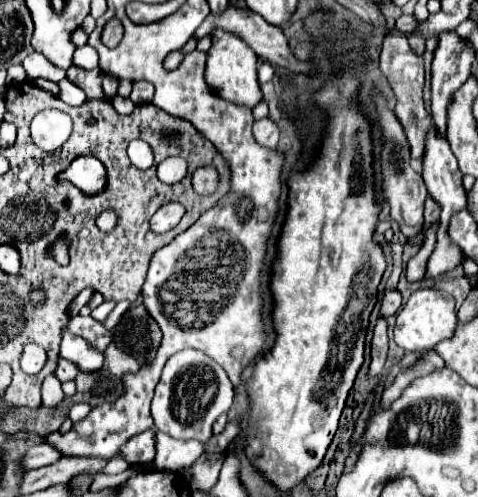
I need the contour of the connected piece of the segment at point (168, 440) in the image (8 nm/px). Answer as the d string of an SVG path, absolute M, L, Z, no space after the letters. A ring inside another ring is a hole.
M158 431L154 465L158 469L166 469L166 471L176 473L182 467L192 465L202 453L204 453L204 445L200 441L196 441L196 439L180 441L180 439L172 439L170 435Z

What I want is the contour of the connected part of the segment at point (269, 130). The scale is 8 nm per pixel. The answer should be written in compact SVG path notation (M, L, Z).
M268 117L254 123L254 139L258 145L266 149L276 149L278 143L278 127Z

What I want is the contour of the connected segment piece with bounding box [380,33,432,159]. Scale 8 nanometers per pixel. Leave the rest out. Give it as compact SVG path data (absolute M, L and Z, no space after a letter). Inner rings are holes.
M384 35L384 43L382 43L382 51L380 51L380 71L386 75L394 95L396 95L396 107L394 113L400 121L400 125L404 127L406 139L410 143L410 151L412 157L420 159L424 155L424 135L432 123L430 113L424 107L422 101L422 89L424 89L424 59L420 55L416 55L408 41L402 35Z

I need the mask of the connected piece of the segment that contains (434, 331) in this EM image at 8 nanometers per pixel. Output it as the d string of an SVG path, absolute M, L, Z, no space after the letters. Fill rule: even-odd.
M418 289L410 295L410 299L396 317L394 341L398 347L406 351L434 349L440 341L448 339L454 333L454 327L456 327L456 309L452 295L442 293L438 289Z

